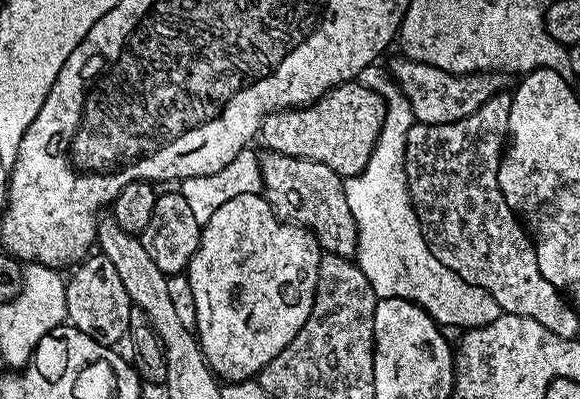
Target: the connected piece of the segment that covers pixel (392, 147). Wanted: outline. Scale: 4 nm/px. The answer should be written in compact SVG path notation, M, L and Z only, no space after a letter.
M380 64L367 66L356 79L384 99L384 124L375 142L367 166L344 183L347 206L354 216L357 231L356 263L370 280L377 299L405 298L428 311L441 327L471 328L485 326L500 317L498 300L477 286L471 286L462 276L446 268L434 256L424 239L416 210L409 196L405 174L405 146L409 130L416 124L407 97L387 69Z

